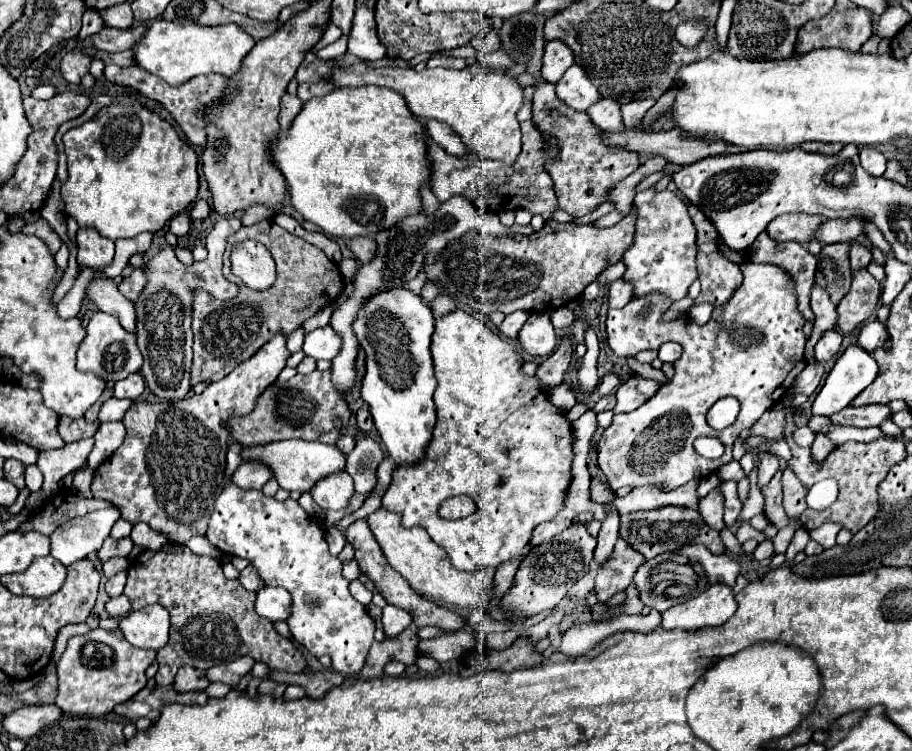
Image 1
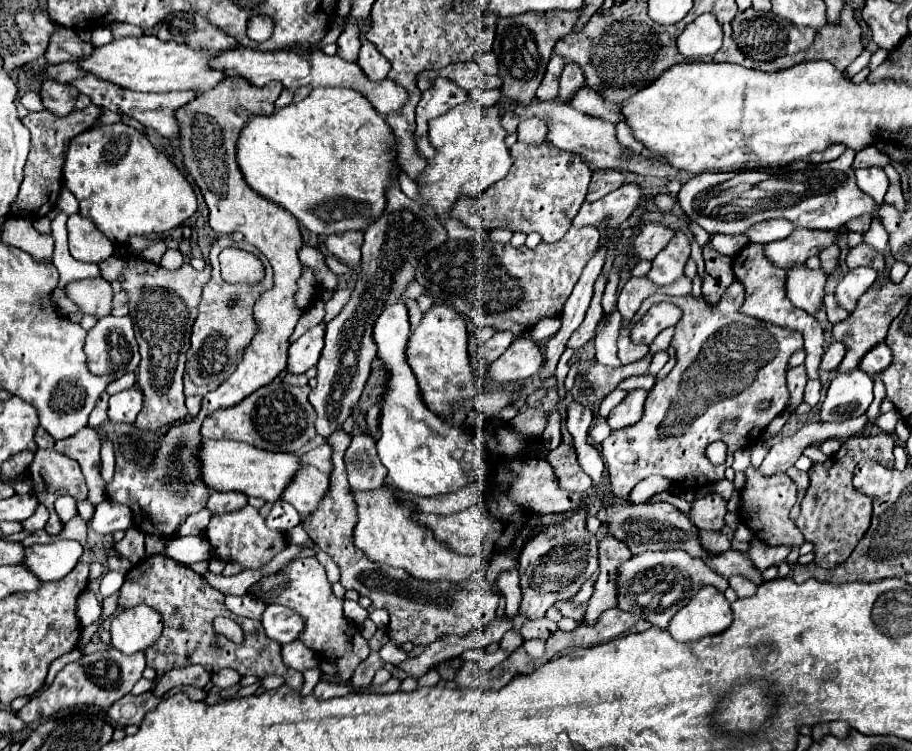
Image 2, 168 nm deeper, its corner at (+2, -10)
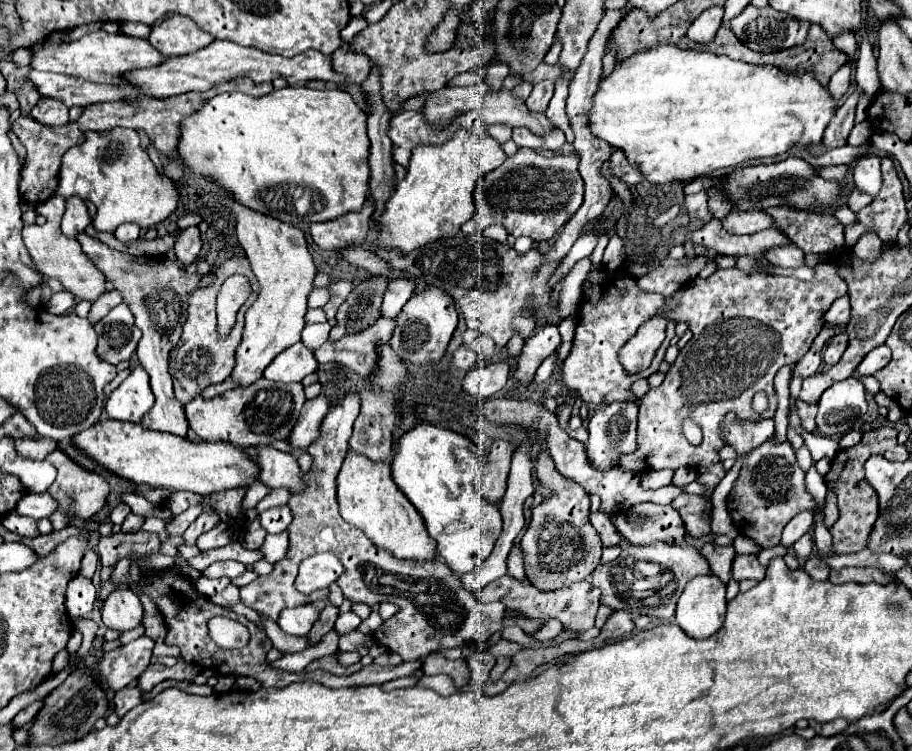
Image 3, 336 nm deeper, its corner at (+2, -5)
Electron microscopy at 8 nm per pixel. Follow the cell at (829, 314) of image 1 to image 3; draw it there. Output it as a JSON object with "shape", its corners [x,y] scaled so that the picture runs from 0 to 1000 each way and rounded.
{"shape":[[[862,326],[862,329],[849,329],[840,340],[840,348],[849,356],[862,356],[862,358],[875,358],[882,356],[882,337],[873,326]]]}

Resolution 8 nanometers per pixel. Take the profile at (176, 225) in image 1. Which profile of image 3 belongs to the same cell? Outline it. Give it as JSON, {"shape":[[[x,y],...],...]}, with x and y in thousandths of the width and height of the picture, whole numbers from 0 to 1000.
{"shape":[[[136,297],[136,300],[132,300],[129,305],[127,305],[127,318],[129,321],[134,321],[134,324],[145,324],[145,321],[149,321],[151,316],[154,316],[154,302],[149,300],[149,297]]]}

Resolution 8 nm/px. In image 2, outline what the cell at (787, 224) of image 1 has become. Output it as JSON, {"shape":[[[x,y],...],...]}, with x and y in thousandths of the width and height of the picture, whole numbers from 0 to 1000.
{"shape":[[[851,290],[851,293],[840,293],[840,296],[827,298],[822,306],[818,306],[818,317],[829,325],[842,325],[842,322],[862,317],[868,306],[871,306],[871,301],[866,301],[866,296]]]}

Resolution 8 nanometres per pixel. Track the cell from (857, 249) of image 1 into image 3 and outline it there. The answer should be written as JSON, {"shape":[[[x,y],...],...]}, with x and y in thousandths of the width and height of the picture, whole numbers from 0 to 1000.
{"shape":[[[923,393],[912,403],[912,409],[906,417],[906,433],[930,430],[930,425],[932,425],[932,401],[930,398],[932,398],[930,393]]]}

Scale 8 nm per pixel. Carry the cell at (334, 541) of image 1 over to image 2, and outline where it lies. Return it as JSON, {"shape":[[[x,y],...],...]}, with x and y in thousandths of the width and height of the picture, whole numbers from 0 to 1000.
{"shape":[[[346,735],[346,743],[349,748],[357,756],[357,767],[360,767],[360,775],[362,778],[368,778],[373,772],[373,764],[371,764],[371,754],[366,754],[366,748],[362,748],[362,743],[357,743],[353,735]]]}

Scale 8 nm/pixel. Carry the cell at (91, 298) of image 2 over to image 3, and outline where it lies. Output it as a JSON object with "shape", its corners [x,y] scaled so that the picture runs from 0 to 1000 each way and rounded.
{"shape":[[[66,260],[55,262],[55,268],[44,273],[44,286],[50,289],[48,300],[33,300],[24,305],[24,318],[26,326],[35,342],[37,356],[50,366],[50,369],[61,369],[70,385],[75,385],[77,390],[81,390],[86,398],[90,401],[99,401],[103,403],[112,390],[116,390],[116,369],[101,353],[101,348],[90,337],[90,329],[83,318],[75,318],[68,308],[66,308],[66,292],[68,284],[72,278],[72,265]]]}

